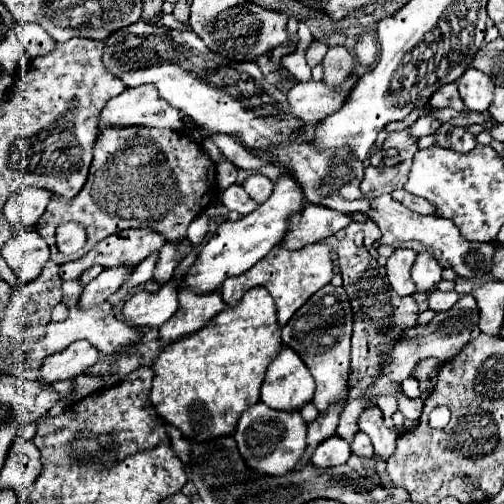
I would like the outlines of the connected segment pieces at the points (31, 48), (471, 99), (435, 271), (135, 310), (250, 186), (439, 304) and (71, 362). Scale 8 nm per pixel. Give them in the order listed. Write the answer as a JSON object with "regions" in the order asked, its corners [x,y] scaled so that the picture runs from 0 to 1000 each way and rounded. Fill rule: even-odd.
{"regions":[[[[30,46],[28,58],[38,81],[50,89],[58,117],[93,109],[109,93],[109,81],[101,77],[101,69],[73,46]]],[[[927,137],[919,153],[907,161],[915,196],[923,200],[923,212],[935,220],[966,220],[978,200],[978,161],[970,149],[946,137]]],[[[827,502],[827,514],[815,534],[815,550],[827,562],[827,577],[847,581],[875,558],[875,526],[851,502]]],[[[375,502],[355,530],[347,534],[343,554],[323,565],[315,577],[308,581],[268,581],[260,593],[252,593],[252,601],[240,609],[240,629],[252,641],[264,641],[272,649],[319,649],[331,633],[339,633],[355,609],[351,601],[351,565],[355,565],[355,550],[391,510],[391,502]]],[[[502,343],[502,347],[482,363],[482,375],[490,379],[490,387],[494,387],[502,399],[522,403],[522,399],[542,383],[542,363],[538,363],[538,355],[530,355],[526,347]]],[[[863,577],[863,581],[851,585],[851,613],[859,613],[863,621],[867,617],[887,617],[907,601],[907,593],[911,593],[911,585],[903,577],[891,577],[891,581]]],[[[149,677],[129,696],[105,700],[89,712],[81,728],[81,748],[89,760],[125,756],[137,748],[165,744],[192,716],[196,716],[196,696],[181,681]]]]}

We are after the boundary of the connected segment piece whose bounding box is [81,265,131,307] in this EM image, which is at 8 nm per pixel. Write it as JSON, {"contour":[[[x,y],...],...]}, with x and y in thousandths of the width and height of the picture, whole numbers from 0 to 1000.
{"contour":[[[248,526],[208,534],[161,581],[161,609],[185,609],[192,601],[208,601],[244,565],[244,558],[256,554],[256,546],[260,546],[260,534]]]}

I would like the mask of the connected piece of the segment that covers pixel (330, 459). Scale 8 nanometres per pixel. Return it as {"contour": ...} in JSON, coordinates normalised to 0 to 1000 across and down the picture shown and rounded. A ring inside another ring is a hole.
{"contour":[[[661,863],[661,867],[653,867],[649,875],[641,875],[625,891],[617,919],[621,919],[621,927],[629,927],[629,935],[641,935],[641,931],[688,919],[692,907],[696,907],[692,879],[681,875],[677,867],[669,867],[669,863]]]}

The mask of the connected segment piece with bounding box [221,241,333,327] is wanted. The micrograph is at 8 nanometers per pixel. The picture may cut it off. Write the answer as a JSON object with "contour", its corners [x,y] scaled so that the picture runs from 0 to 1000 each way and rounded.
{"contour":[[[641,478],[621,482],[593,498],[569,498],[562,490],[542,490],[534,498],[534,506],[526,514],[518,514],[498,538],[490,538],[486,546],[450,554],[438,569],[438,589],[454,609],[462,609],[478,597],[486,577],[494,577],[502,569],[526,569],[538,581],[538,589],[546,593],[550,633],[554,633],[554,645],[562,649],[585,625],[585,617],[621,581],[629,581],[637,569],[657,562],[657,554],[661,554],[661,522],[657,522],[657,490],[649,482],[641,482]]]}

